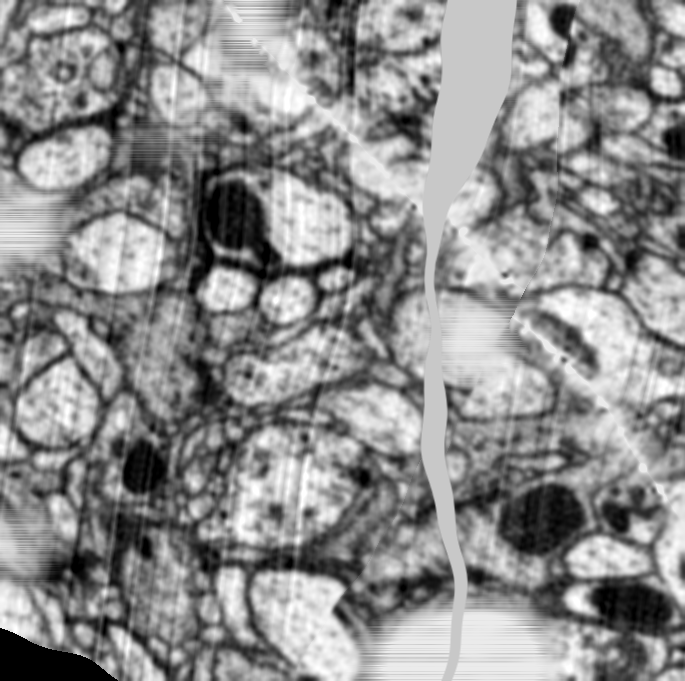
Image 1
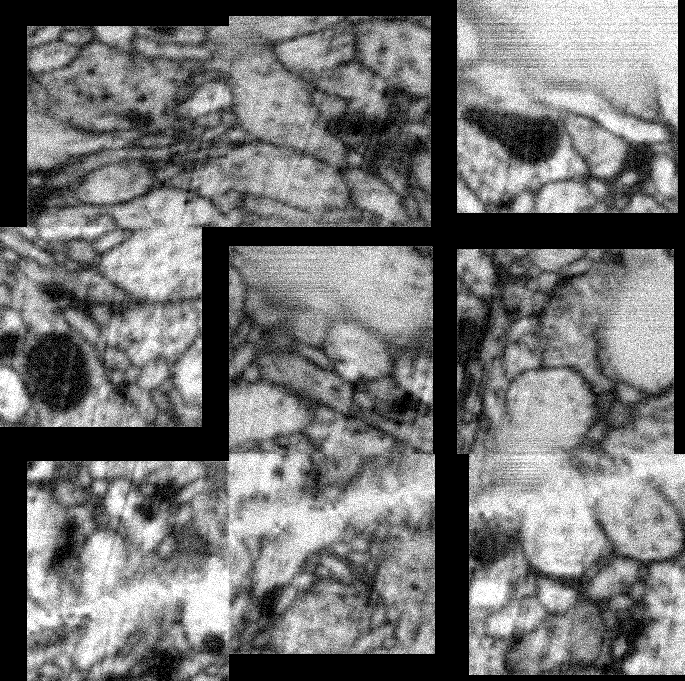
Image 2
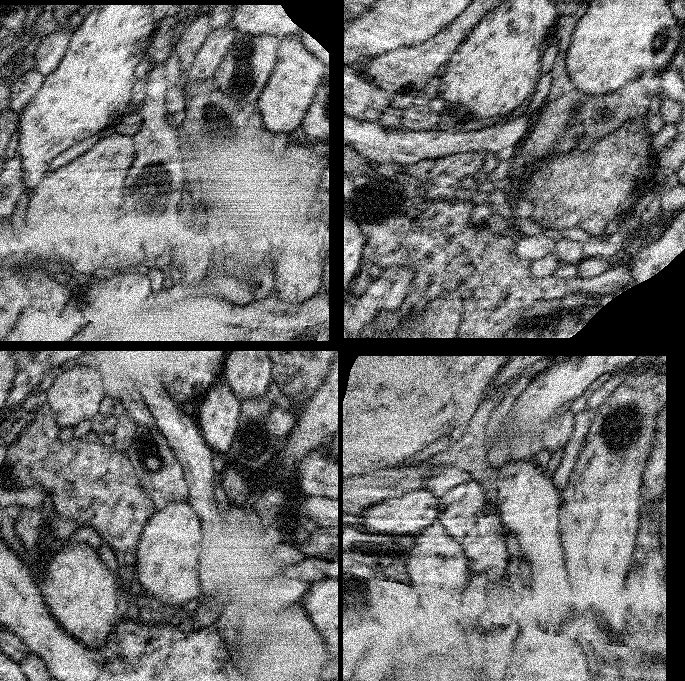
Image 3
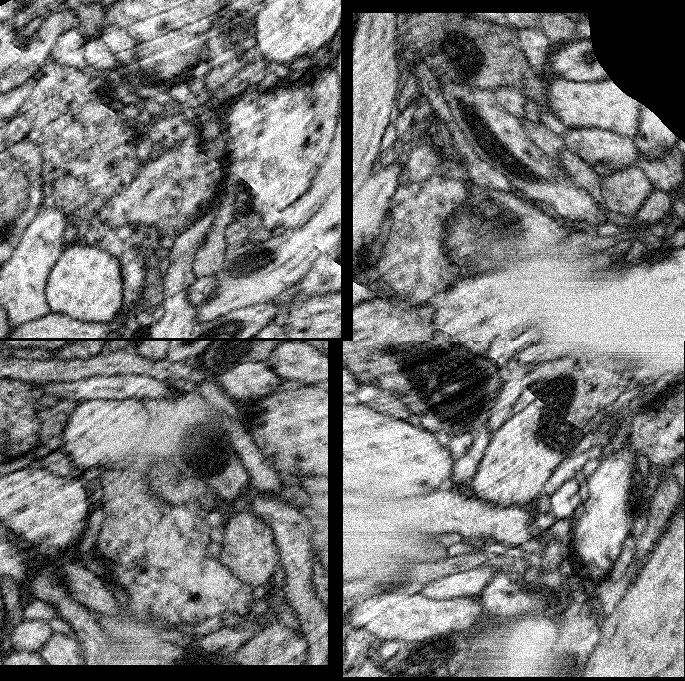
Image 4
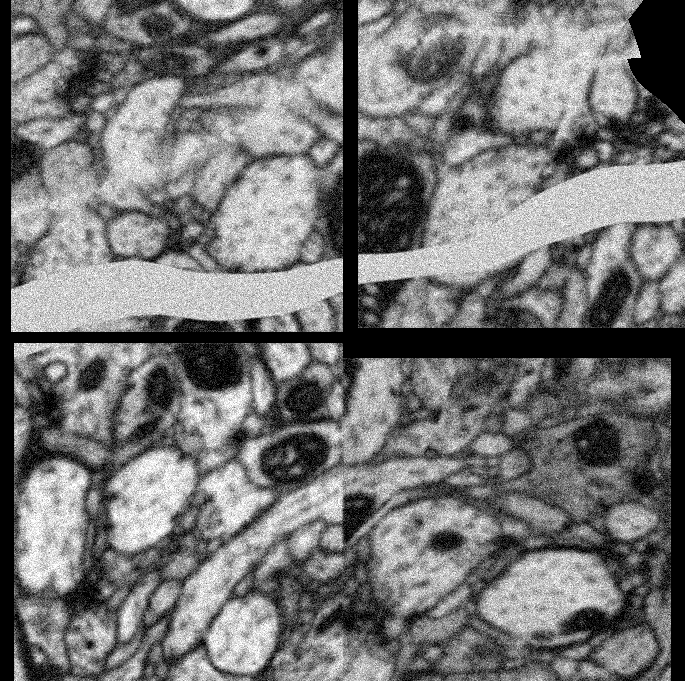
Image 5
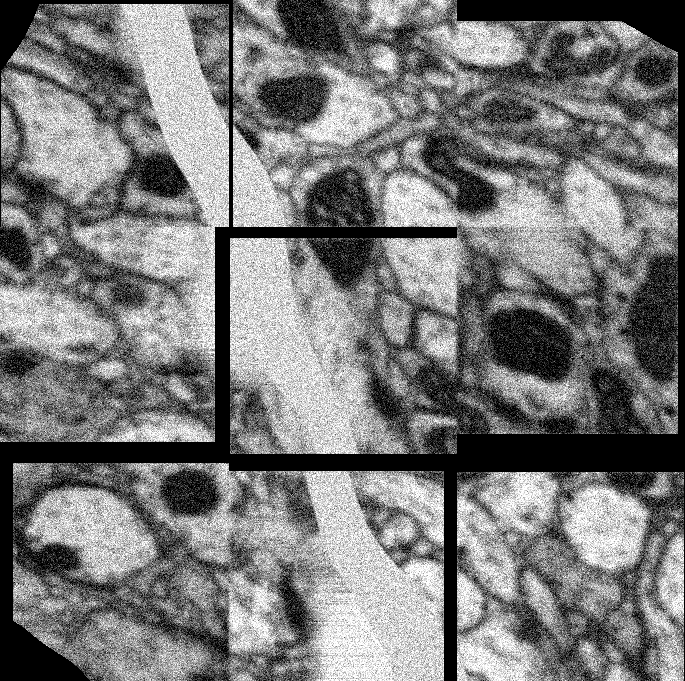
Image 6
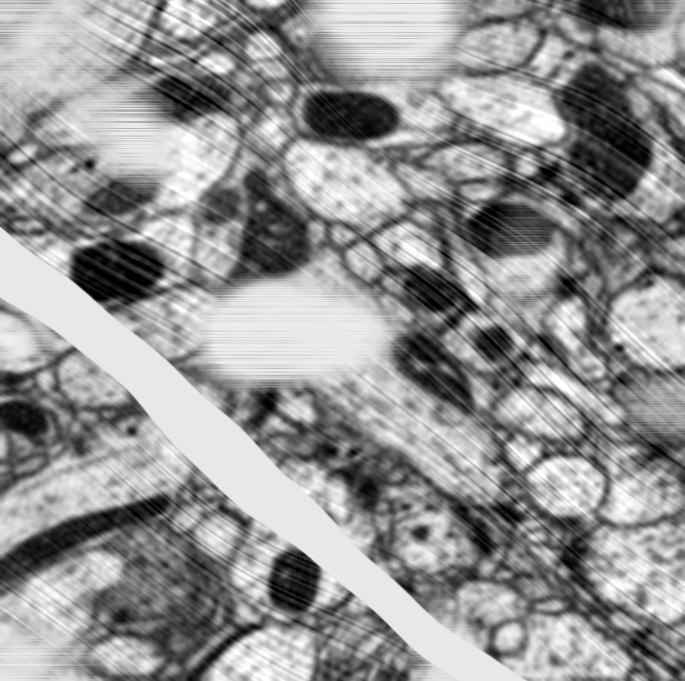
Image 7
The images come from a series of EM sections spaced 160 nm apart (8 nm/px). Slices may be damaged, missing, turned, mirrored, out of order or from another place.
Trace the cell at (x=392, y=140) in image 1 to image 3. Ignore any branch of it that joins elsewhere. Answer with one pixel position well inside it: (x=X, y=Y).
(x=498, y=647)

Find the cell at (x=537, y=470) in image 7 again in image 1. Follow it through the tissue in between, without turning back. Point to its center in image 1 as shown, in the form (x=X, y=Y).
(x=58, y=406)

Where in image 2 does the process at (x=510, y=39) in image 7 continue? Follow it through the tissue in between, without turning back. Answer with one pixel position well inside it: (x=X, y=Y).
(x=605, y=153)

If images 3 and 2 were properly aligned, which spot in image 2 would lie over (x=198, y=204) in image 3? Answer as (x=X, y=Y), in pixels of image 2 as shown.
(x=109, y=382)

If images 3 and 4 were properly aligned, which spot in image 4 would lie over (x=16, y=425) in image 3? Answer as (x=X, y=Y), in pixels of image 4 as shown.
(x=213, y=622)

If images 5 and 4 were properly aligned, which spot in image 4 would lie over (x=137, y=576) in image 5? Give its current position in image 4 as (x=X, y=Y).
(x=49, y=400)

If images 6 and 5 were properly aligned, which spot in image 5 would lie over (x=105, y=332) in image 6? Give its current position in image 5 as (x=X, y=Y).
(x=494, y=410)

